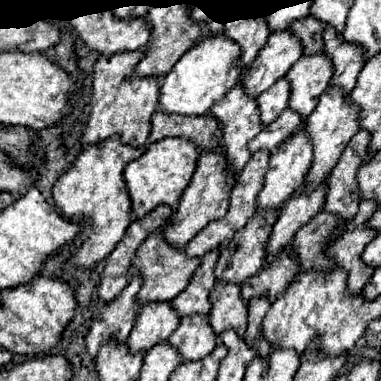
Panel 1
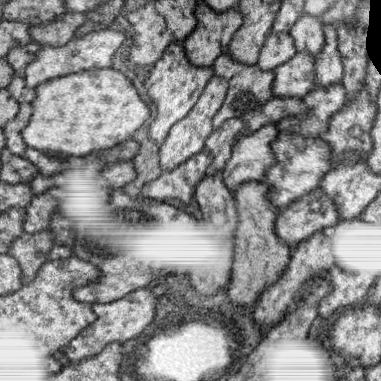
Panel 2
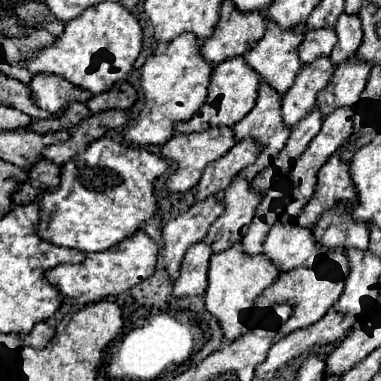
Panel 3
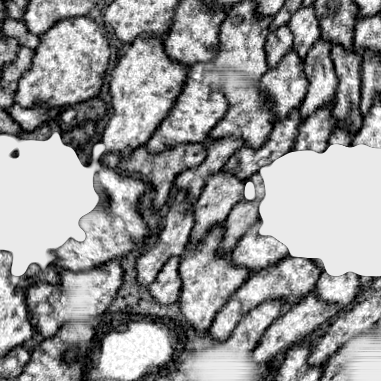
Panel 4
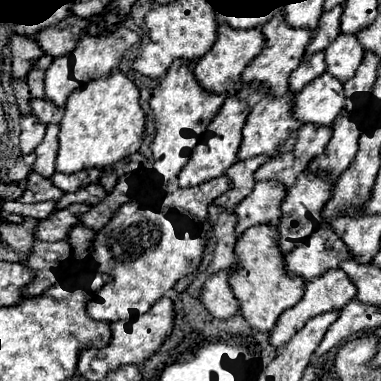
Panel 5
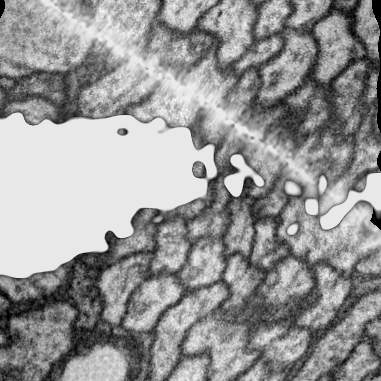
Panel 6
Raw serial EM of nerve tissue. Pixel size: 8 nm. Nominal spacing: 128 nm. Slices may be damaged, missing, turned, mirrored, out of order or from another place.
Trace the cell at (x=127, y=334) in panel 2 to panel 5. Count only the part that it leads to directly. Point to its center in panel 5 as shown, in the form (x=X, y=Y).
(x=135, y=340)

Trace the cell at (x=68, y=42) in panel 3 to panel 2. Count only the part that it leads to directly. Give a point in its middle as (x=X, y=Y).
(x=86, y=113)

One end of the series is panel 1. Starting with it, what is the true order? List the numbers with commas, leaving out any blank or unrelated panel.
1, 6, 3, 4, 5, 2

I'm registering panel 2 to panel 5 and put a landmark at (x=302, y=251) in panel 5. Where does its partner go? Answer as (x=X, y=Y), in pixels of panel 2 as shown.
(x=281, y=229)

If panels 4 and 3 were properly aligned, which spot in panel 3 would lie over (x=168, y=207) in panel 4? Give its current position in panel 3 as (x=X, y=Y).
(x=208, y=182)

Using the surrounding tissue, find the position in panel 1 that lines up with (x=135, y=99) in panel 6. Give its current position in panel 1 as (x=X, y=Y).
(x=138, y=161)

